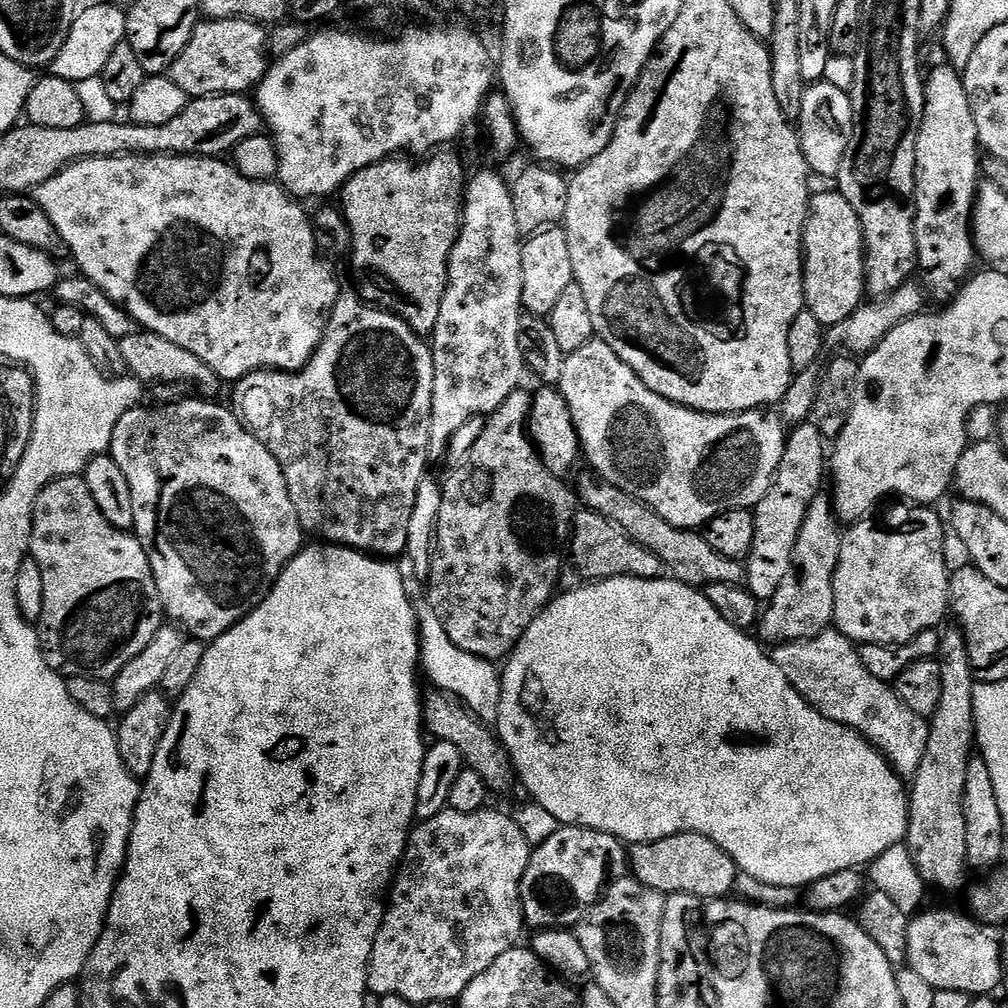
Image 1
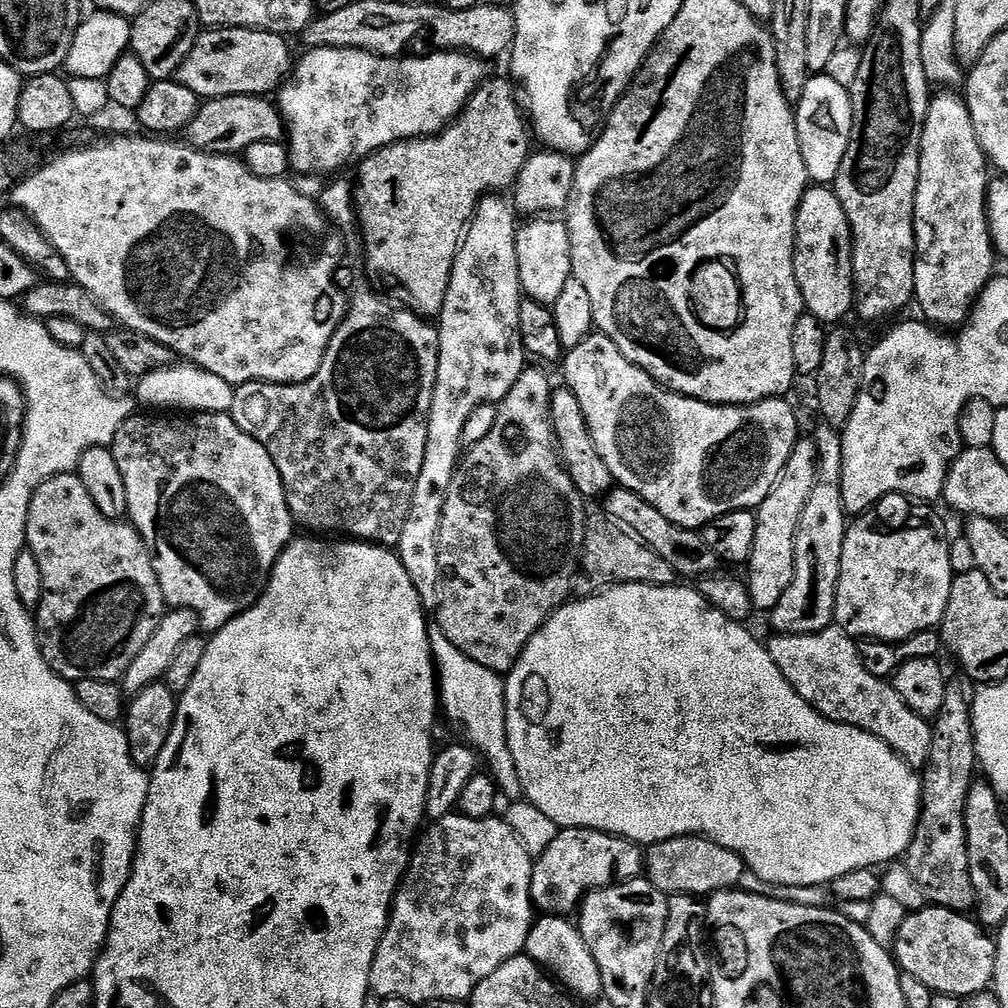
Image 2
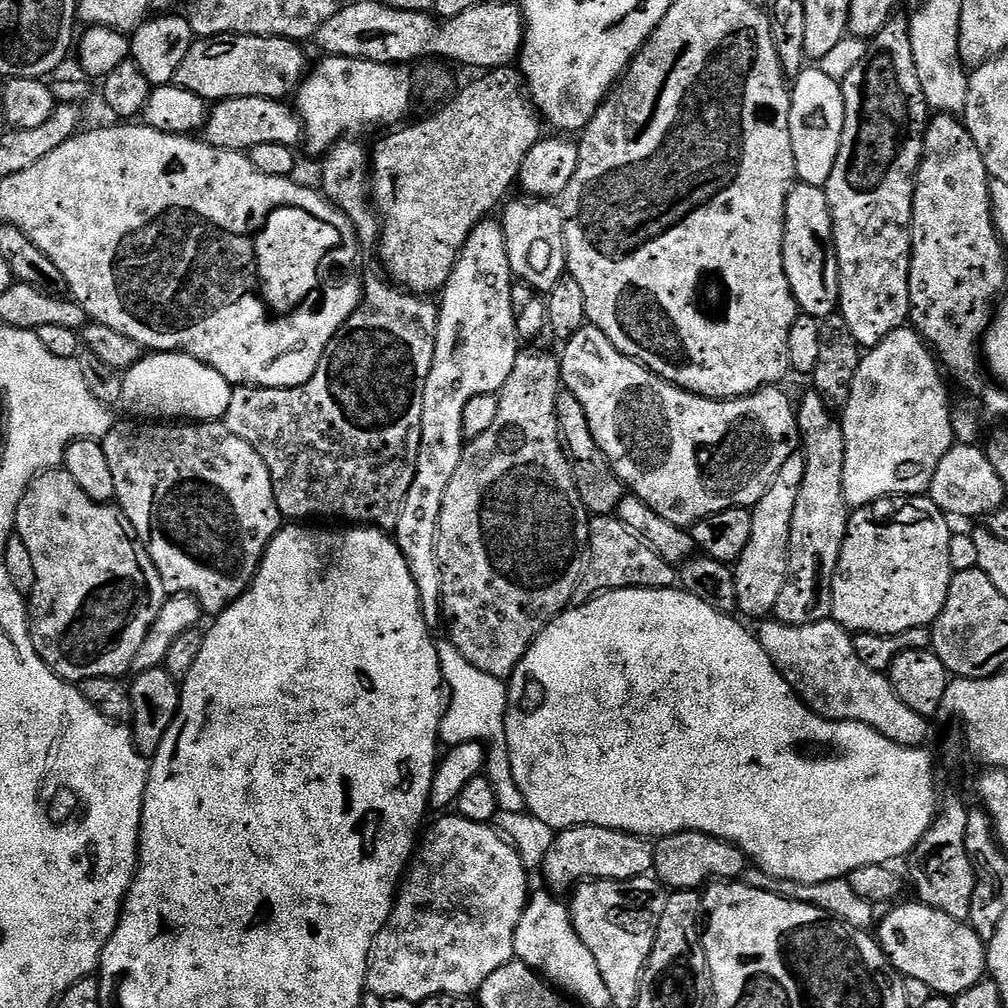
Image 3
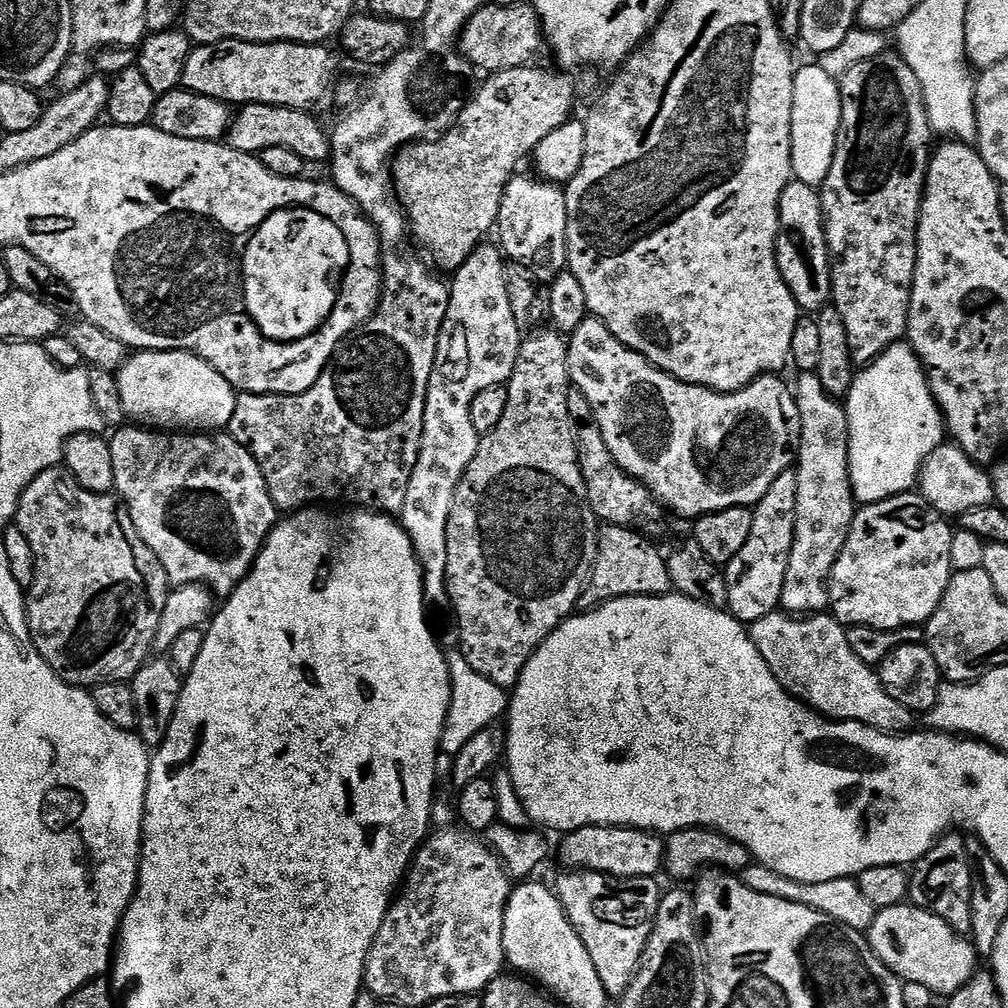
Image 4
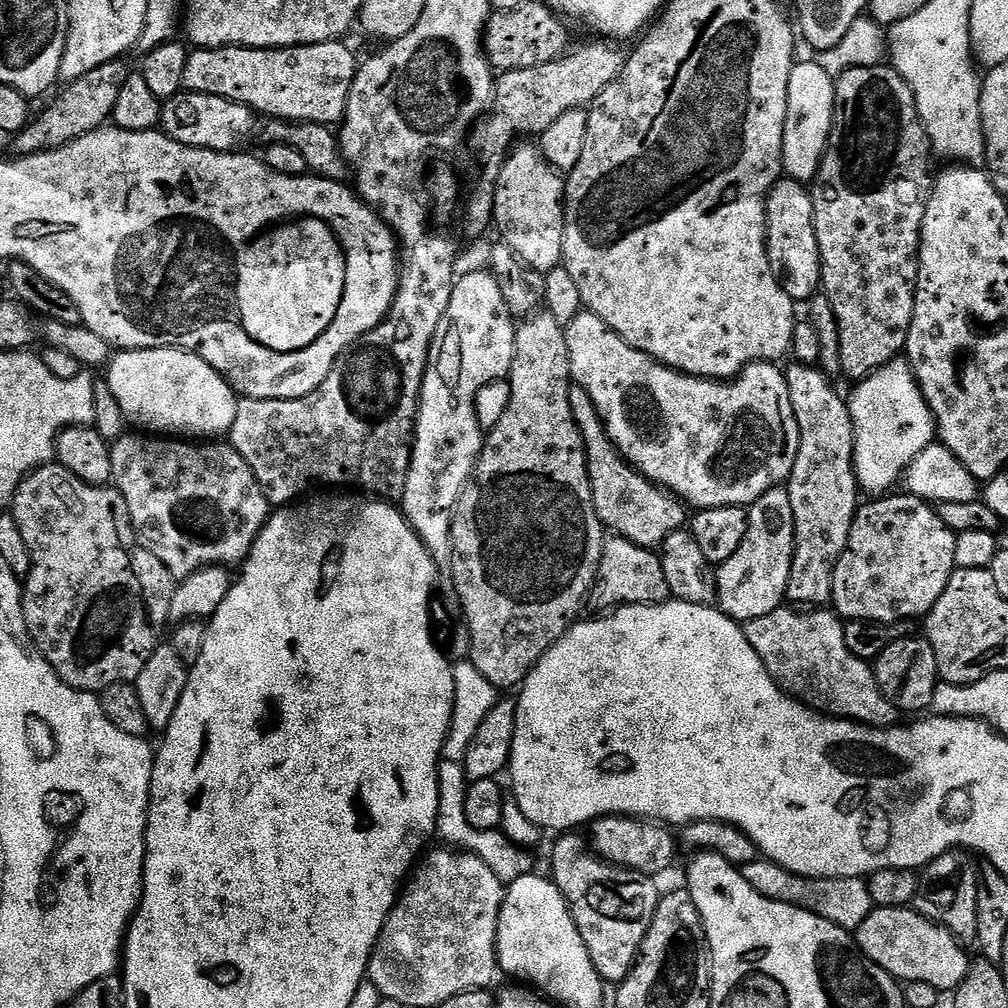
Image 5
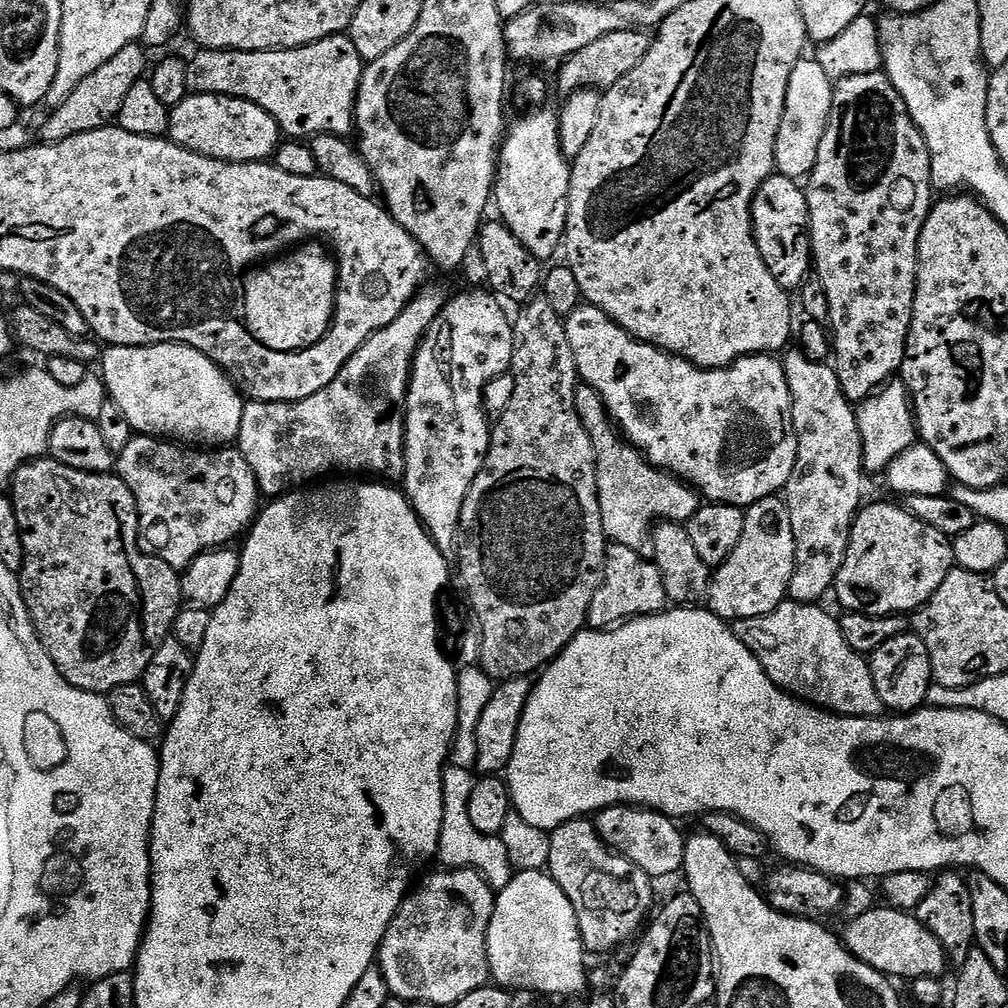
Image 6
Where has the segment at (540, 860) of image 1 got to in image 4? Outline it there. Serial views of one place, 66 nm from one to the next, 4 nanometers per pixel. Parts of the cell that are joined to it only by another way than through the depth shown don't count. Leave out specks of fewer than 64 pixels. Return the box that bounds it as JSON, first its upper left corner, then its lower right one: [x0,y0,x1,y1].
[560,824,664,878]

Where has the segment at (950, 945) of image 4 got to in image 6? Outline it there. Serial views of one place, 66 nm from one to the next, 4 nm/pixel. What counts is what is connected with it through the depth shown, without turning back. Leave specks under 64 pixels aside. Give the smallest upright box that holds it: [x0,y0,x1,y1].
[842,906,950,982]

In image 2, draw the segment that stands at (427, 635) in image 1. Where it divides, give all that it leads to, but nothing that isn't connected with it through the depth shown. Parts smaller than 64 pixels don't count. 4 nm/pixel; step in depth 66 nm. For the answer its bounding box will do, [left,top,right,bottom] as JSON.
[431,630,512,768]

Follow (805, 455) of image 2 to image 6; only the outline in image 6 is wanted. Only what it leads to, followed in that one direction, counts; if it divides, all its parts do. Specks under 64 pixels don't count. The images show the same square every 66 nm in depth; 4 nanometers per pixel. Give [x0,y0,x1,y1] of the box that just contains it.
[706,495,796,622]

